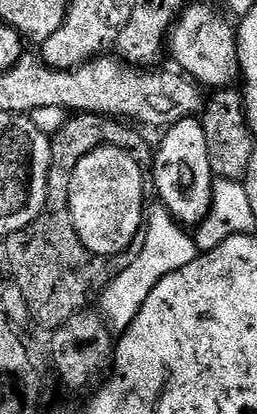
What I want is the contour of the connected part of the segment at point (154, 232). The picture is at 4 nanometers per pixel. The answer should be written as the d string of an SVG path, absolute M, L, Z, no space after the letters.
M163 205L148 208L140 245L139 257L135 257L135 261L131 261L131 265L127 265L127 269L123 269L123 273L119 273L119 277L115 277L113 284L99 297L100 314L117 333L124 333L131 321L135 321L139 309L143 309L143 301L151 297L151 289L155 289L163 277L183 269L183 265L191 265L199 254L194 236Z

